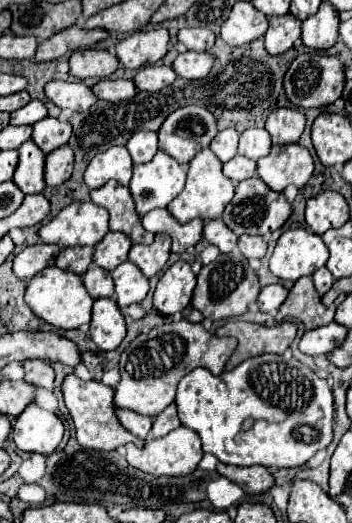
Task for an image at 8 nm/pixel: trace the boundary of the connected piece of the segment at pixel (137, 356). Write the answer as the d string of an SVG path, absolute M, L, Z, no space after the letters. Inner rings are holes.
M185 319L141 333L121 355L121 383L115 391L115 407L153 417L175 401L177 383L195 367L207 367L213 375L223 373L235 347L237 341L233 337L217 337L205 331L199 323L189 323ZM171 359L173 365L169 365Z

